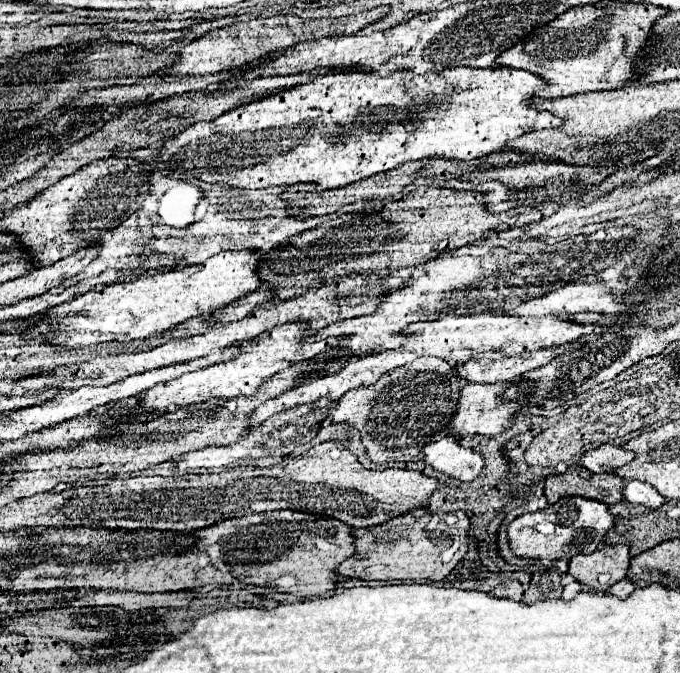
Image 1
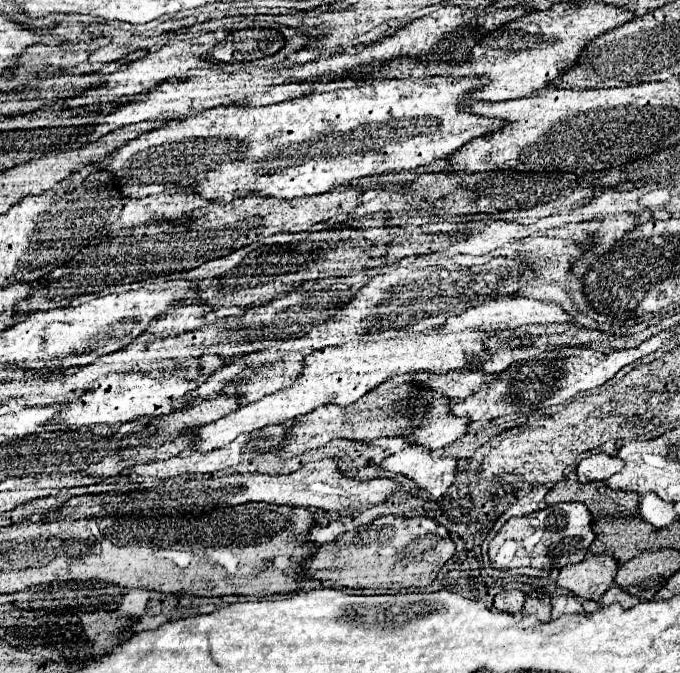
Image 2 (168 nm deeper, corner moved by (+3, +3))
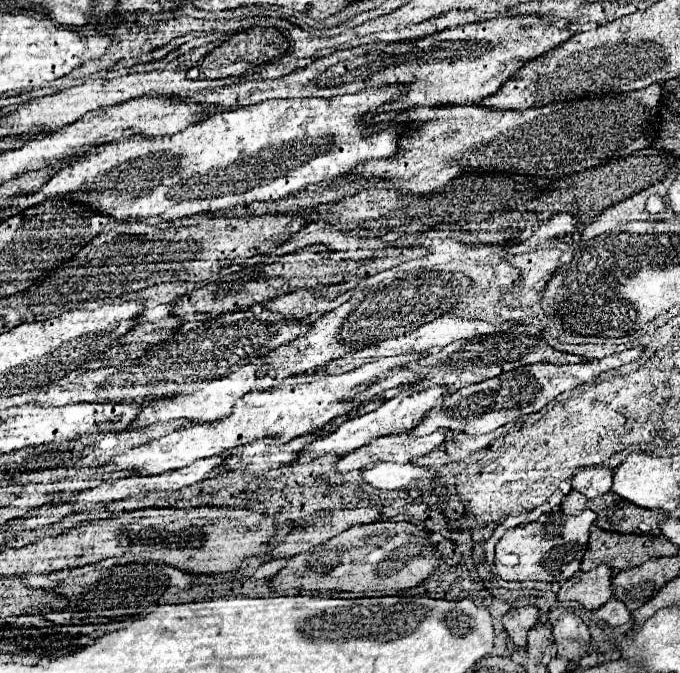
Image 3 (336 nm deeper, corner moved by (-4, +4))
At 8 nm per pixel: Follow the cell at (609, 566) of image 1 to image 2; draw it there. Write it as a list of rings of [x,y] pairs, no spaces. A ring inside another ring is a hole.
[[[593,555],[573,565],[565,565],[559,573],[557,585],[583,597],[599,601],[613,585],[619,563],[613,555]]]

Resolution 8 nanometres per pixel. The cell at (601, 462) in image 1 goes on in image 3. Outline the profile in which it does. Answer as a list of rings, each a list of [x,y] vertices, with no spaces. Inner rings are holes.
[[[600,466],[600,468],[582,468],[572,478],[572,490],[584,494],[586,498],[596,498],[604,492],[610,492],[614,472]]]

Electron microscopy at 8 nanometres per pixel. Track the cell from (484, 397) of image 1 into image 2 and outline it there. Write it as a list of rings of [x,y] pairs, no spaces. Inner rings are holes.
[[[437,397],[417,431],[403,435],[403,439],[423,445],[427,449],[441,449],[463,437],[471,421],[465,417],[455,417],[451,413],[451,405],[453,403],[449,403],[449,399]]]

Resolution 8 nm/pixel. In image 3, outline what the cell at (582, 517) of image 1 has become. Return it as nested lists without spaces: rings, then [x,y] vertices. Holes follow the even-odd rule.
[[[584,510],[578,516],[566,516],[562,512],[544,514],[526,528],[510,528],[496,544],[494,566],[502,580],[540,580],[540,582],[566,582],[580,572],[580,562],[588,546],[588,530],[594,524],[596,514]]]

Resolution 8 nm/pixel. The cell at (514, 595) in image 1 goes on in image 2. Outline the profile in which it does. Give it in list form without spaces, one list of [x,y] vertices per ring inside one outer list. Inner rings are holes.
[[[509,589],[501,591],[495,595],[495,609],[499,611],[509,611],[509,613],[519,613],[525,601],[525,593],[519,589]]]

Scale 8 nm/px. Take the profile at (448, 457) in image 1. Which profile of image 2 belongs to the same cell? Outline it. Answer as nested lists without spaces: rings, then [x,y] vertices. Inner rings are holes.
[[[409,445],[403,451],[387,457],[381,463],[381,471],[407,475],[437,499],[447,491],[449,485],[453,485],[457,459],[437,455],[435,451],[425,451],[425,447]]]

